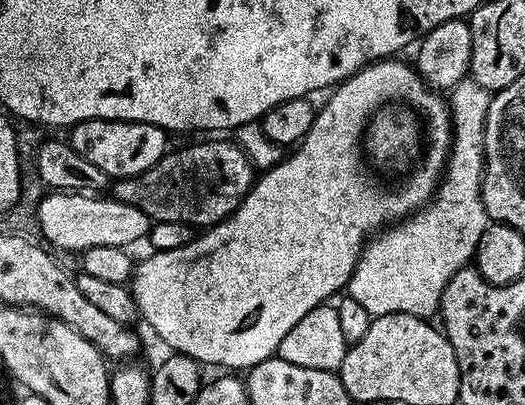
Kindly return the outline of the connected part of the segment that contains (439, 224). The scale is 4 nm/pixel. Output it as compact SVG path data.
M458 81L449 90L449 121L453 126L453 140L449 145L449 156L445 176L437 186L437 192L426 205L414 215L400 220L396 229L388 228L374 238L375 249L403 249L411 253L411 312L409 315L431 319L436 316L443 288L458 269L464 268L476 256L478 243L489 224L483 206L481 187L483 186L483 124L489 111L492 94L475 81Z

